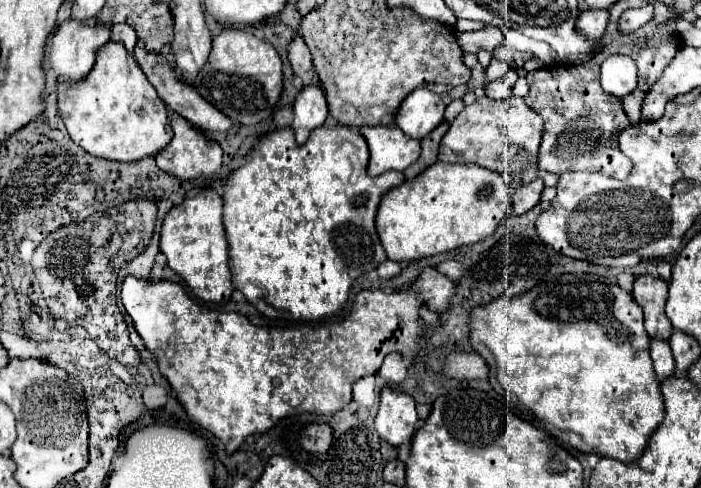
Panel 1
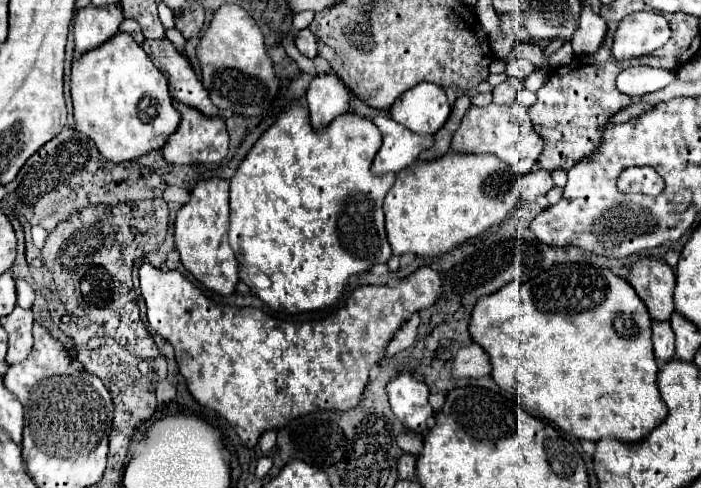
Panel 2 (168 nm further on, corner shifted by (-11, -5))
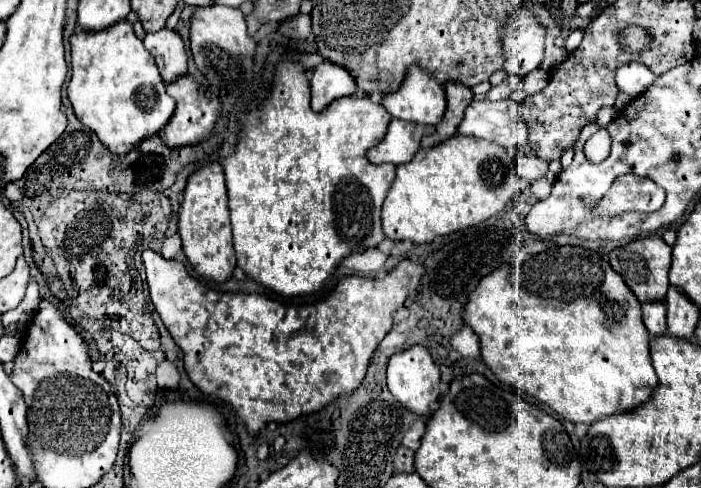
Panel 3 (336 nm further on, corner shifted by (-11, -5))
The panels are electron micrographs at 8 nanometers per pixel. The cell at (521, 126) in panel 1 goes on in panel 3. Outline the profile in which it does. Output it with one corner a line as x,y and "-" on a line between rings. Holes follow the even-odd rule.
513,99
507,101
473,101
465,117
459,125
459,135
487,139
509,153
525,153
529,151
527,141
527,125
519,115
517,103

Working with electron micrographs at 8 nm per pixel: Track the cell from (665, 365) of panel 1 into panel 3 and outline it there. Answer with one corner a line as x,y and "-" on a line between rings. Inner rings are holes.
647,303
643,307
643,321
651,337
661,337
667,333
667,321
665,321
665,305
663,303

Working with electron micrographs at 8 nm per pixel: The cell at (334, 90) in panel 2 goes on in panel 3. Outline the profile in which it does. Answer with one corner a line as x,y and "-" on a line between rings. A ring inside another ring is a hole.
323,61
311,75
311,109
321,113
335,99
353,95
355,89
355,79
351,79
343,67

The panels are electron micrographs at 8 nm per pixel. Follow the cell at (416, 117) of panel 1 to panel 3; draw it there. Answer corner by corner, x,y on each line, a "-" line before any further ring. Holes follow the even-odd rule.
413,67
411,75
407,75
407,83
403,83
403,87
399,87
399,91
395,91
395,95
387,95
387,99
383,99
381,105
395,119
411,121
411,123
419,123
419,125
437,125
445,115
445,91
435,79
427,79
427,75
423,75
423,71
419,71
419,67

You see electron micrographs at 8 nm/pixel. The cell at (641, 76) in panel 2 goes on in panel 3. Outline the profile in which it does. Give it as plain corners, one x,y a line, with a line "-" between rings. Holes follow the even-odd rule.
627,63
617,69
615,73
615,83
619,91
627,93
631,99
639,97
643,91
647,91
655,83
657,75
649,71
647,65
643,63

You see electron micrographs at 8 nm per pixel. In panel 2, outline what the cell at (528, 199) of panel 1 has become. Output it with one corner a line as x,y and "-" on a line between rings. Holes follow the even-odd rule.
537,169
537,171
531,171
529,175
521,175
517,179
517,187
523,201
535,201
537,195
545,195
553,187
551,173

